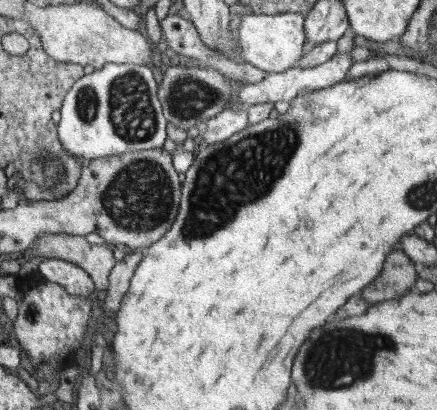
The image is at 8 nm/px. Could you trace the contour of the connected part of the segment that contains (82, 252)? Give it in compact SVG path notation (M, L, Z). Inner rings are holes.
M44 234L43 238L36 238L28 250L31 256L63 259L84 267L92 277L96 290L107 290L111 284L111 268L115 268L116 264L107 244L89 244L85 237L71 234Z

